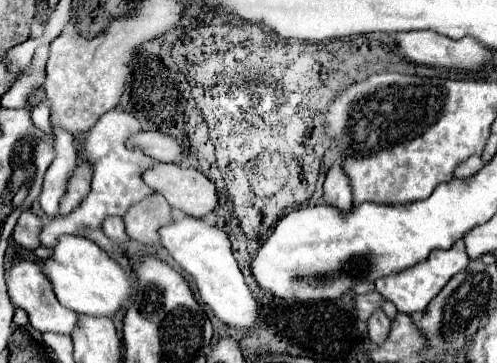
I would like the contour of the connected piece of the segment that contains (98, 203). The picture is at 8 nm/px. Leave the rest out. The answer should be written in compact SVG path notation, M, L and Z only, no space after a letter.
M120 110L106 112L92 126L92 130L88 130L88 134L84 136L84 156L94 164L92 190L74 212L70 212L68 216L56 218L52 222L50 220L44 222L42 232L40 232L40 244L42 246L52 248L54 242L58 240L58 236L62 236L62 234L82 234L84 226L100 228L100 224L106 216L124 216L128 206L132 206L134 202L152 194L152 190L142 182L140 174L148 166L152 166L154 160L144 156L140 150L128 150L126 148L126 138L140 132L140 130L142 128L136 122L136 118L132 114L120 112Z

